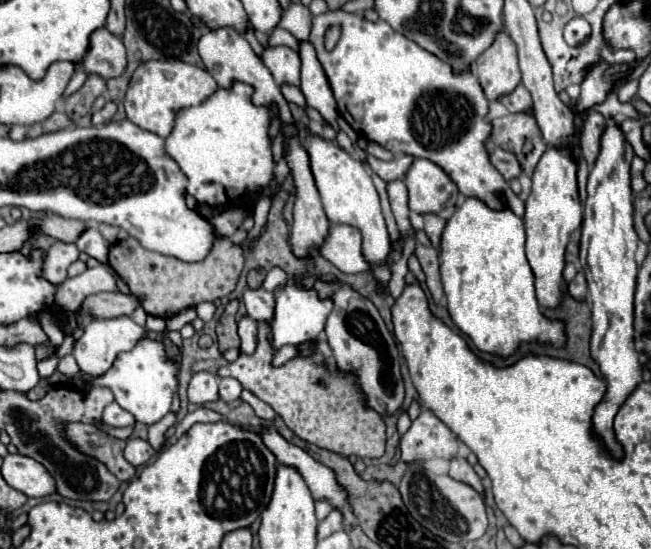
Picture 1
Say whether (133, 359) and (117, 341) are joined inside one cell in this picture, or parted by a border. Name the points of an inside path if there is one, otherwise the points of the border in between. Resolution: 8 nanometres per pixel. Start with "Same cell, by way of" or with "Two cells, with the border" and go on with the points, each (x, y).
Two cells, with the border (94, 378), (106, 373), (112, 367), (116, 356), (119, 356), (120, 352), (132, 350), (136, 342), (146, 335)

